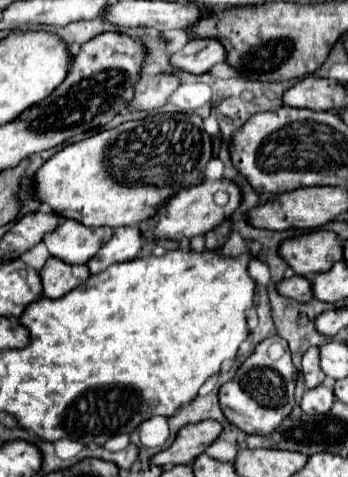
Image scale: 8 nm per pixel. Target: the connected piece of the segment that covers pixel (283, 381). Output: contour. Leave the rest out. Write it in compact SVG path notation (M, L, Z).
M269 337L261 341L253 355L239 367L239 375L219 389L219 401L225 417L245 433L267 435L281 427L285 417L293 411L295 403L297 369L291 361L287 341L281 337Z

